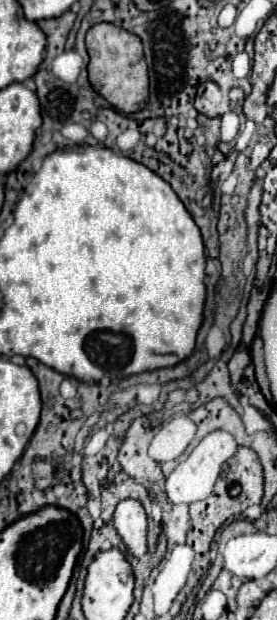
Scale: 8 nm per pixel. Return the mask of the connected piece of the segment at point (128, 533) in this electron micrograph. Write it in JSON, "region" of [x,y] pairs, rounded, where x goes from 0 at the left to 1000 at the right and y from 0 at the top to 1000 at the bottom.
{"region":[[[440,806],[412,826],[412,852],[440,865],[462,890],[491,900],[534,894],[534,835],[498,806]]]}

